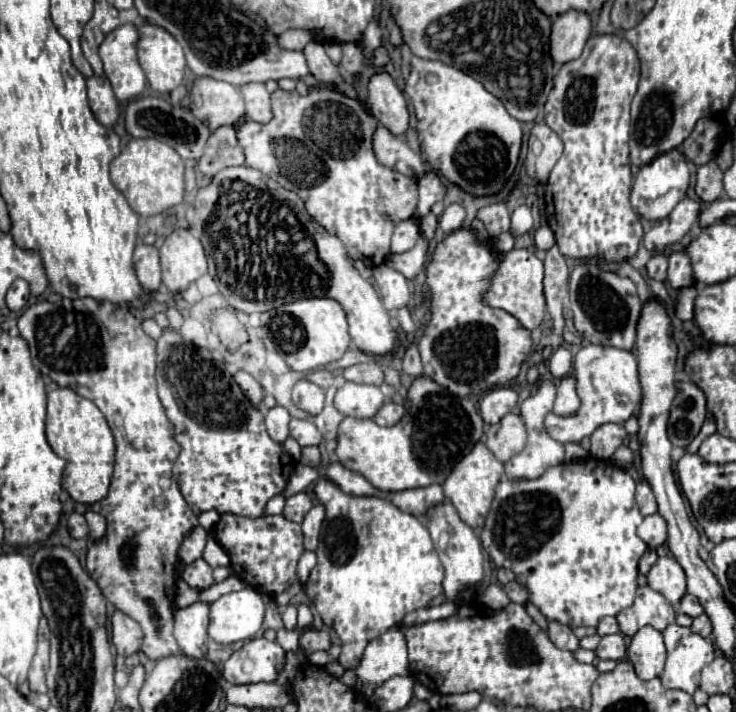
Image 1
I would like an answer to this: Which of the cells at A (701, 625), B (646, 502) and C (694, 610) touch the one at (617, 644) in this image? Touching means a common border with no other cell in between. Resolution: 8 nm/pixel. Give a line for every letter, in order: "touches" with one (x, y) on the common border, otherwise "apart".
A: apart
B: apart
C: apart

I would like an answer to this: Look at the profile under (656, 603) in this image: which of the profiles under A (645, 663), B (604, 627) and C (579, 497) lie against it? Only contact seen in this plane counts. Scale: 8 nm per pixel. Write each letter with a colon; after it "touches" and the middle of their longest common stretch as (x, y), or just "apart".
A: touches (645, 626)
B: touches (617, 623)
C: touches (631, 604)

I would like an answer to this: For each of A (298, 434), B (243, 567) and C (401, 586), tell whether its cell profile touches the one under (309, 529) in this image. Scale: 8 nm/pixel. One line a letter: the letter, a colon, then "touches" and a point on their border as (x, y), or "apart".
A: apart
B: touches (302, 536)
C: touches (322, 523)

